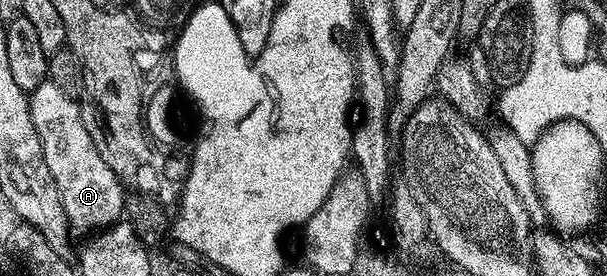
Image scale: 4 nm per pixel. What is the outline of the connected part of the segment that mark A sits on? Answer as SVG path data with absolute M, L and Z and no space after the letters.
M47 79L33 90L29 98L29 110L43 149L47 171L51 171L51 179L55 179L70 230L101 231L121 221L127 209L126 190L121 178L111 171L111 167L107 167L107 163L103 163L103 155L95 151L91 135L87 135L87 127L83 127L80 104Z

